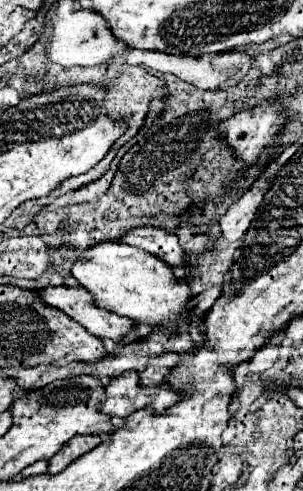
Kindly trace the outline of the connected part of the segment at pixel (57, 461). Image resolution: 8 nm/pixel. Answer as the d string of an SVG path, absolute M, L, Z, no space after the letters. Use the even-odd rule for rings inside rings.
M87 434L87 436L73 436L73 440L69 440L53 458L49 458L49 468L47 474L59 474L61 470L65 470L75 458L87 454L89 450L93 450L95 446L101 444L101 438L97 434Z

